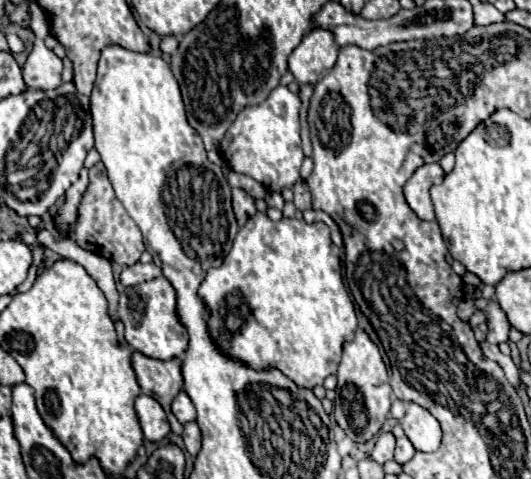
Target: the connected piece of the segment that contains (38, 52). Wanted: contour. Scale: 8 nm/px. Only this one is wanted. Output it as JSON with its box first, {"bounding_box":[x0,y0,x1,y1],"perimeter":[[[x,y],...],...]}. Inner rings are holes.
{"bounding_box":[22,40,62,90],"perimeter":[[[44,40],[34,42],[34,48],[22,66],[24,84],[32,90],[54,90],[62,84],[62,60],[44,46]]]}

